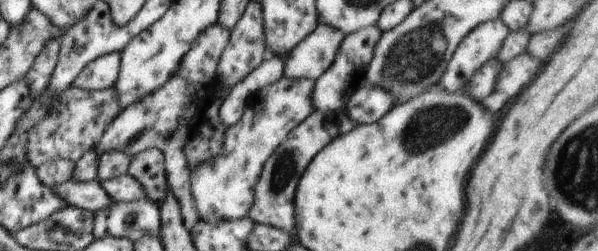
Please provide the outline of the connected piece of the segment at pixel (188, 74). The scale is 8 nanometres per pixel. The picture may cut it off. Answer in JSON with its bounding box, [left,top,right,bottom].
[94,23,231,227]

